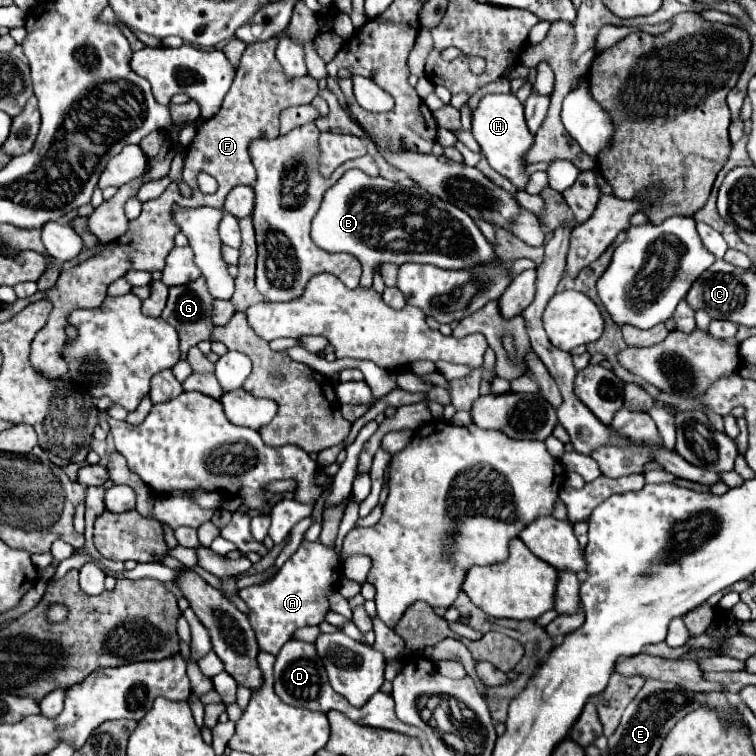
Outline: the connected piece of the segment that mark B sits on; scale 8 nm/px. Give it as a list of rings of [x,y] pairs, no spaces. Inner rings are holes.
[[[349,170],[325,192],[323,204],[313,218],[313,242],[325,252],[349,252],[361,266],[361,288],[373,282],[373,266],[393,262],[425,262],[439,268],[471,268],[475,264],[497,260],[495,250],[475,226],[475,222],[457,206],[439,200],[419,188],[403,188],[381,176],[371,178],[361,170]]]

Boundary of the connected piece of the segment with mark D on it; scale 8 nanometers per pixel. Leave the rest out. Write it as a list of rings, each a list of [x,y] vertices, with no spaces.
[[[289,640],[281,652],[277,654],[277,660],[275,660],[275,692],[277,696],[289,704],[289,706],[297,706],[297,708],[309,708],[309,710],[319,710],[319,712],[329,712],[329,710],[339,710],[347,716],[349,708],[349,702],[345,702],[345,698],[341,698],[331,686],[329,686],[329,678],[327,678],[327,672],[325,672],[325,666],[315,650],[315,644],[307,644],[307,642],[301,642],[301,640]]]

